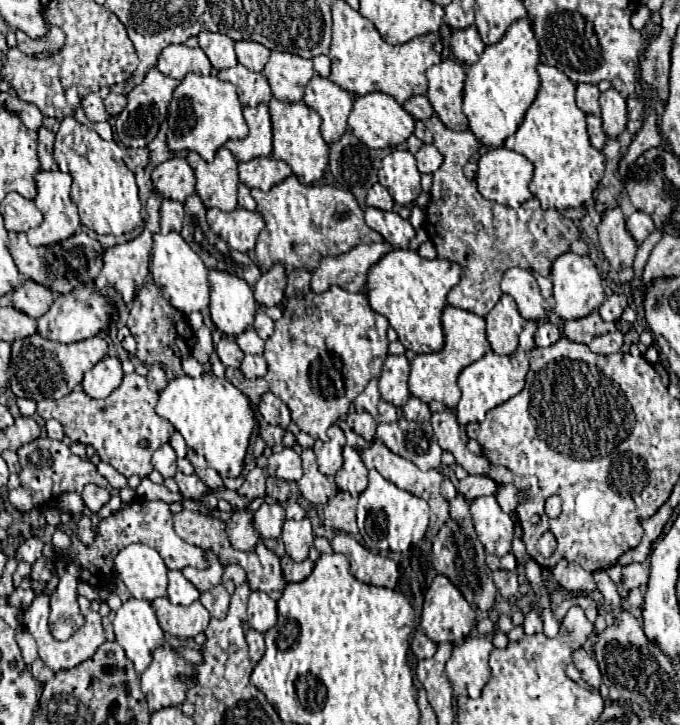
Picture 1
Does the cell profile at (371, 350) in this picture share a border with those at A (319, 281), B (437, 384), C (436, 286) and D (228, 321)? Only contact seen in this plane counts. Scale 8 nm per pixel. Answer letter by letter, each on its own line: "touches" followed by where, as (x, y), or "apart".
A: touches (339, 287)
B: apart
C: touches (375, 310)
D: apart

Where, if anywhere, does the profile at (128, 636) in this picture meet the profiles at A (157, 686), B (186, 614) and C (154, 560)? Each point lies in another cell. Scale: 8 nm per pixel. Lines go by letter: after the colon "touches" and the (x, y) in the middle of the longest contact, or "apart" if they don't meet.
A: touches (152, 658)
B: touches (157, 620)
C: touches (141, 599)

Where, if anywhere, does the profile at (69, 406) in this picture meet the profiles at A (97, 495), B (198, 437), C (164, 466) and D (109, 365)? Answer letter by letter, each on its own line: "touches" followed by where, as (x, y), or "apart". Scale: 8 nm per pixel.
A: apart
B: touches (161, 416)
C: touches (153, 452)
D: touches (105, 396)

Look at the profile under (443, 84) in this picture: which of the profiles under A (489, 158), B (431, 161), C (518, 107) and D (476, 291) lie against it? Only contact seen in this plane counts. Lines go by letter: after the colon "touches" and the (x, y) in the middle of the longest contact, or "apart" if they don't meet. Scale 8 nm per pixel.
A: apart
B: apart
C: touches (462, 99)
D: touches (449, 127)

